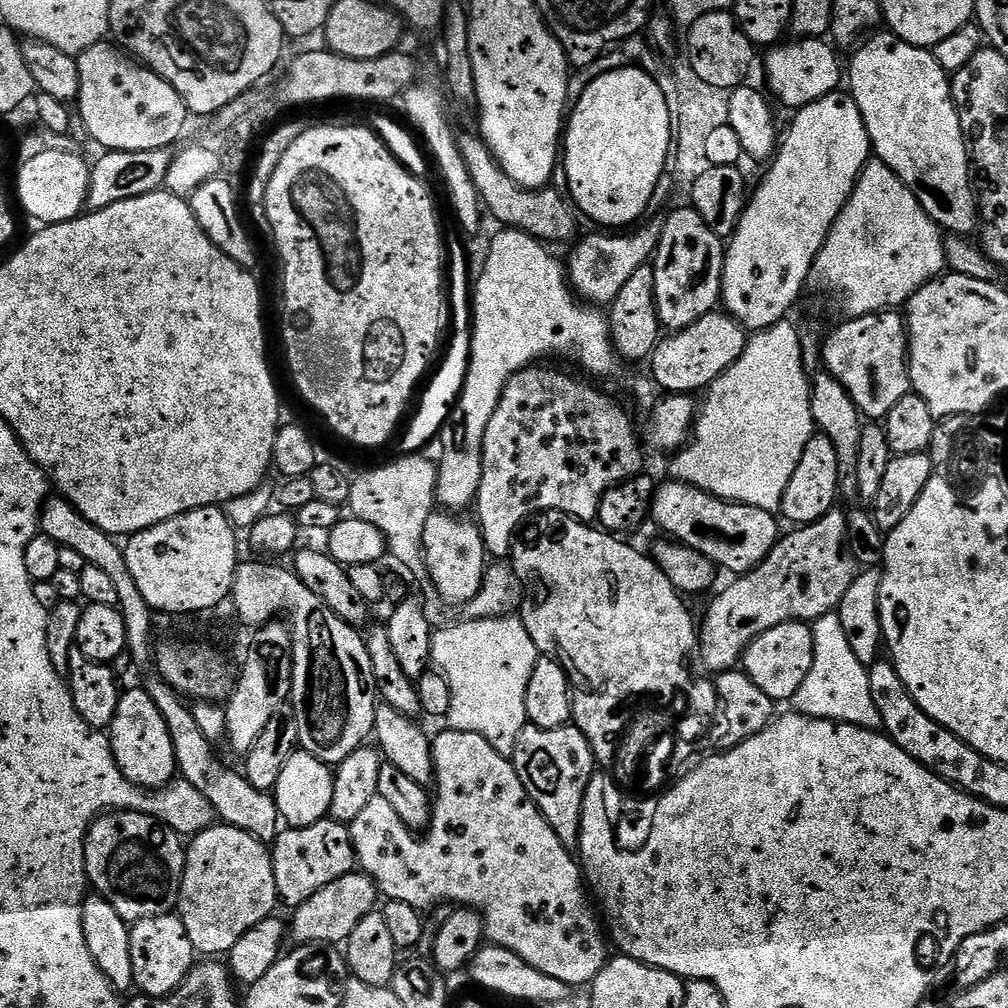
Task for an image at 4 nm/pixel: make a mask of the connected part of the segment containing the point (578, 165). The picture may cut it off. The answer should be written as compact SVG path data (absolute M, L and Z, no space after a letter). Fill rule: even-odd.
M635 66L604 72L594 78L590 86L586 86L582 98L575 101L566 120L566 135L562 140L562 172L564 168L564 176L568 179L567 195L571 203L581 213L584 211L594 223L605 224L608 230L623 229L620 228L623 224L634 223L647 210L660 179L663 176L665 179L673 148L674 114L666 106L666 94L658 90L658 82Z

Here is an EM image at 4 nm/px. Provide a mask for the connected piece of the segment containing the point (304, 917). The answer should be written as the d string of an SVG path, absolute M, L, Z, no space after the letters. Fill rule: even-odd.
M359 870L347 872L342 878L322 886L314 898L302 902L295 909L290 920L290 936L296 944L331 944L340 946L347 941L348 935L377 907L378 889L376 884Z

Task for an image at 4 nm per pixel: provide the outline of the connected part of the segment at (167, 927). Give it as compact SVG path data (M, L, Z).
M179 915L159 916L137 920L130 928L130 962L134 962L134 988L146 996L168 996L186 978L198 953L186 934L186 926Z

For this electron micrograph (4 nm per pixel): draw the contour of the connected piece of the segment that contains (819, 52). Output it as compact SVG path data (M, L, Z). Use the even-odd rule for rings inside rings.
M796 38L791 42L793 44L781 43L769 51L772 53L764 64L764 72L768 75L767 91L773 97L776 95L786 107L792 108L791 110L799 110L841 87L842 60L840 64L836 57L837 49L827 39Z

